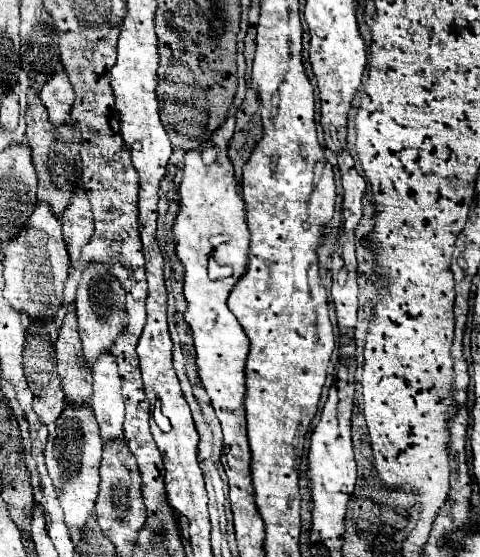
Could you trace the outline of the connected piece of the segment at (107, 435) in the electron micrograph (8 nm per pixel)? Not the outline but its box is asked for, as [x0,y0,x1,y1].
[93,354,125,440]

